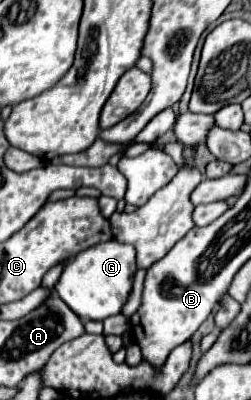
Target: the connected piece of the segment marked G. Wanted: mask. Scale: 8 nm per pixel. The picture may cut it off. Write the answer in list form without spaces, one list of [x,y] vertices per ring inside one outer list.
[[[114,239],[110,243],[98,243],[96,247],[72,257],[56,283],[56,293],[80,319],[104,321],[110,315],[118,315],[132,293],[132,281],[136,273],[134,255],[136,251],[132,245],[122,245]]]

